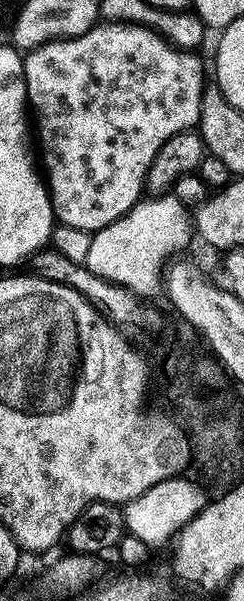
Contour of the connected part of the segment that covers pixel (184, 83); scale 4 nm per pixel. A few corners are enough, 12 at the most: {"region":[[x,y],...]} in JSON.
{"region":[[100,21],[24,55],[52,213],[95,233],[193,130],[195,50]]}

